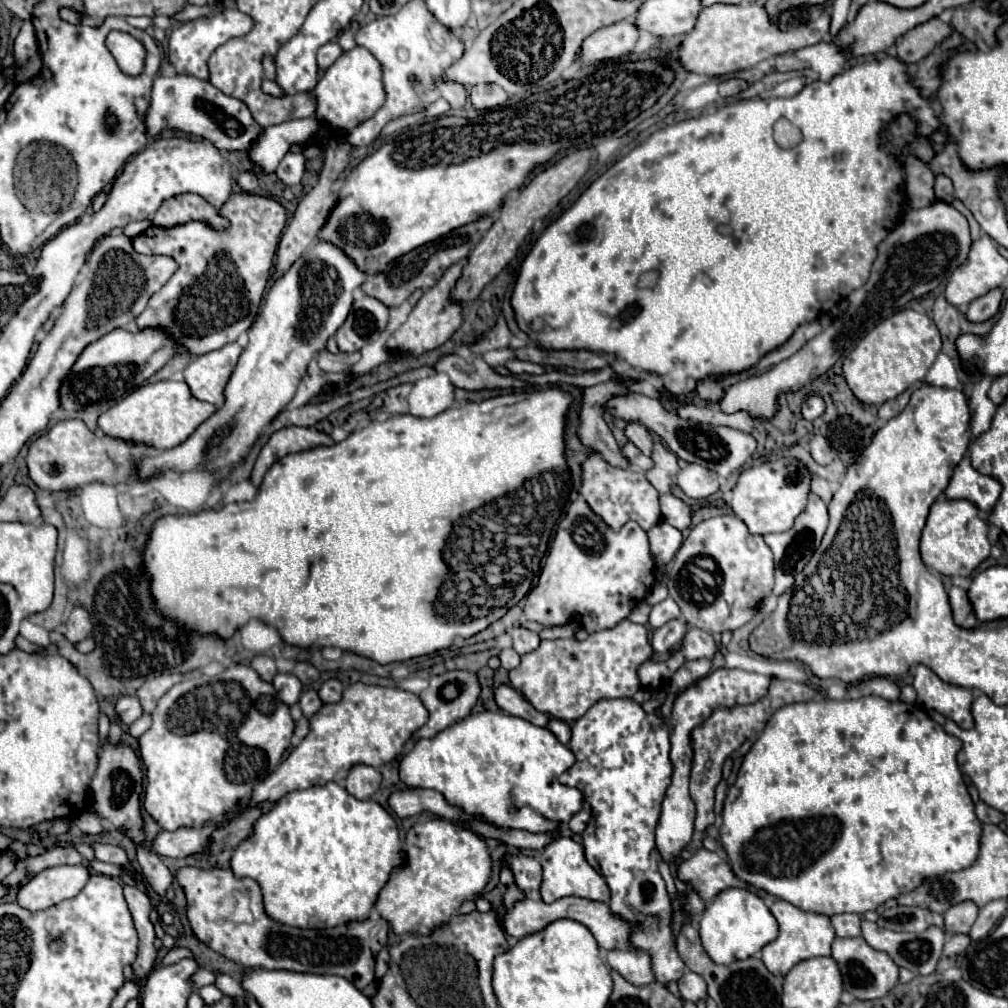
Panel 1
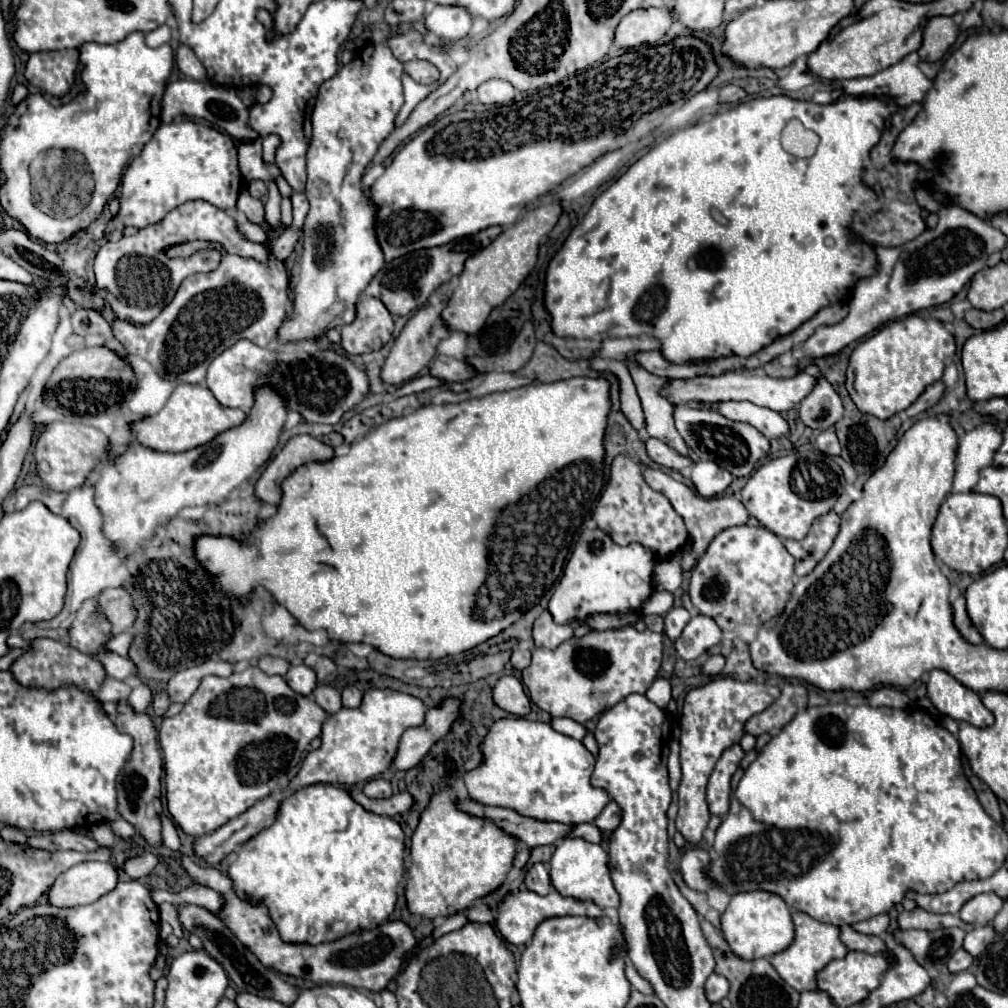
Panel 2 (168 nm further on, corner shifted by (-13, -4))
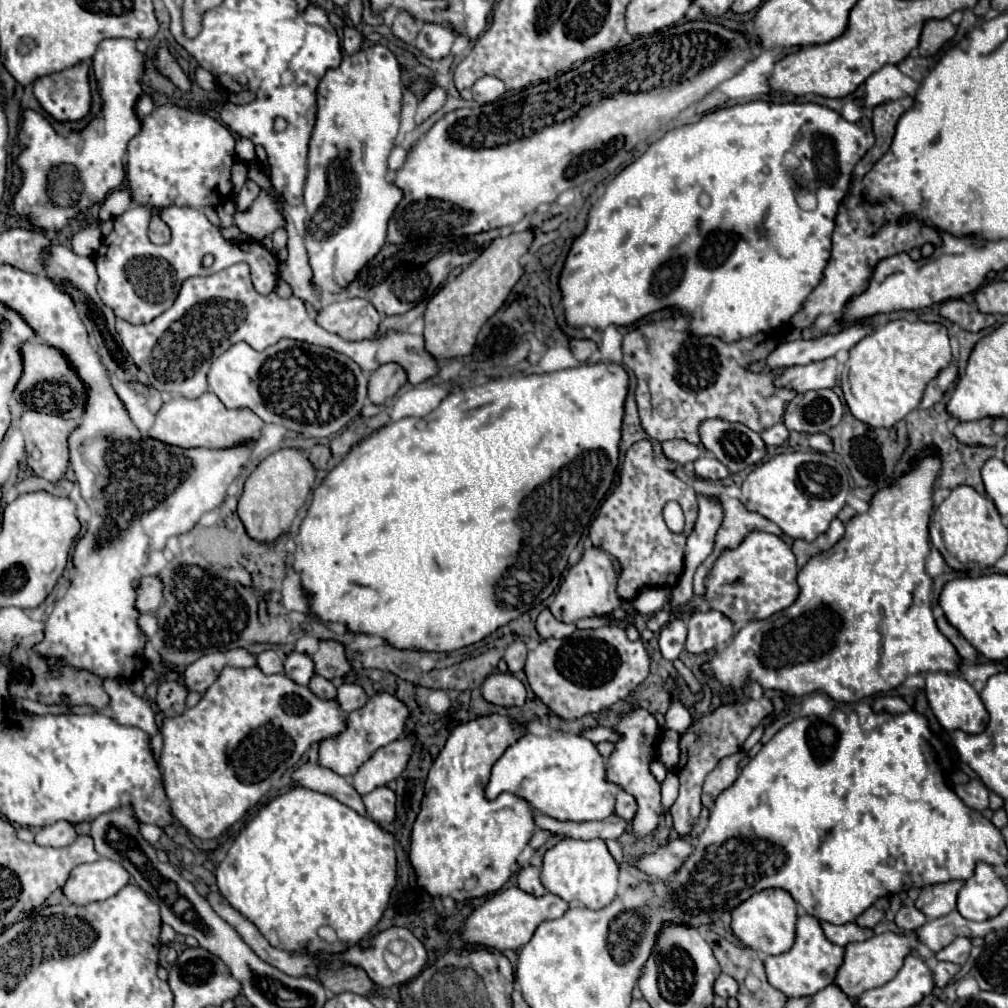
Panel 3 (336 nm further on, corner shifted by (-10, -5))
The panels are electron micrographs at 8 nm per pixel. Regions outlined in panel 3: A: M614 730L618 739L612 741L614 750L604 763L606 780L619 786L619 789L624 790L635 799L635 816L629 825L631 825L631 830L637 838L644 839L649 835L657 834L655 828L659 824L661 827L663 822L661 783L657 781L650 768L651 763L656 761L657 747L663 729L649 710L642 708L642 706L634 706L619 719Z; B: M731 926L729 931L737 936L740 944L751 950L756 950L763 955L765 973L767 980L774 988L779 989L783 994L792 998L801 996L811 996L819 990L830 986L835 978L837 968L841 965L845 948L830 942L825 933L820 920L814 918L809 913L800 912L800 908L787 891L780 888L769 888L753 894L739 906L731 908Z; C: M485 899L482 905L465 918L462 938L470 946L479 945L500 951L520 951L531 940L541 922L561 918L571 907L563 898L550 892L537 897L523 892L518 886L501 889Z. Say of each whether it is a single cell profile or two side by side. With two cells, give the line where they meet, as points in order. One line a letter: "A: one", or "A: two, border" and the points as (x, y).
A: one
B: two, border (799, 911), (795, 922), (795, 936), (792, 945), (781, 953), (763, 956)
C: one

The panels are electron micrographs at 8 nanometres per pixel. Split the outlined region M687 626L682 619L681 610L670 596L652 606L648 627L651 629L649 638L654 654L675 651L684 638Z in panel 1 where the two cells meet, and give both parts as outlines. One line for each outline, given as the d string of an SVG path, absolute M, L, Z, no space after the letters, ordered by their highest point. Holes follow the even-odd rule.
M669 596L661 603L652 606L648 618L648 627L651 630L658 629L668 621L672 621L672 619L682 619L682 613L677 603Z
M672 619L658 629L651 630L649 638L654 654L666 654L675 651L684 638L687 626L688 624L683 619Z

